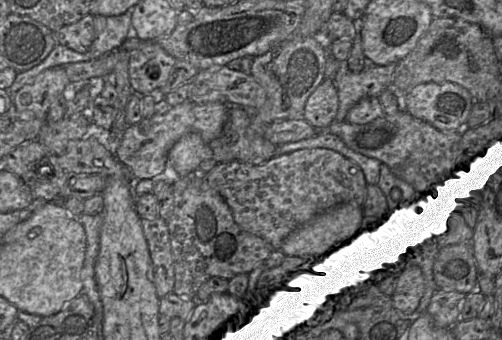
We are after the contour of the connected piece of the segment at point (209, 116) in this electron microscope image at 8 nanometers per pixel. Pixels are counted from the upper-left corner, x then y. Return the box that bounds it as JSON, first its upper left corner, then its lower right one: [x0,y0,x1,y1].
[117,100,230,184]

